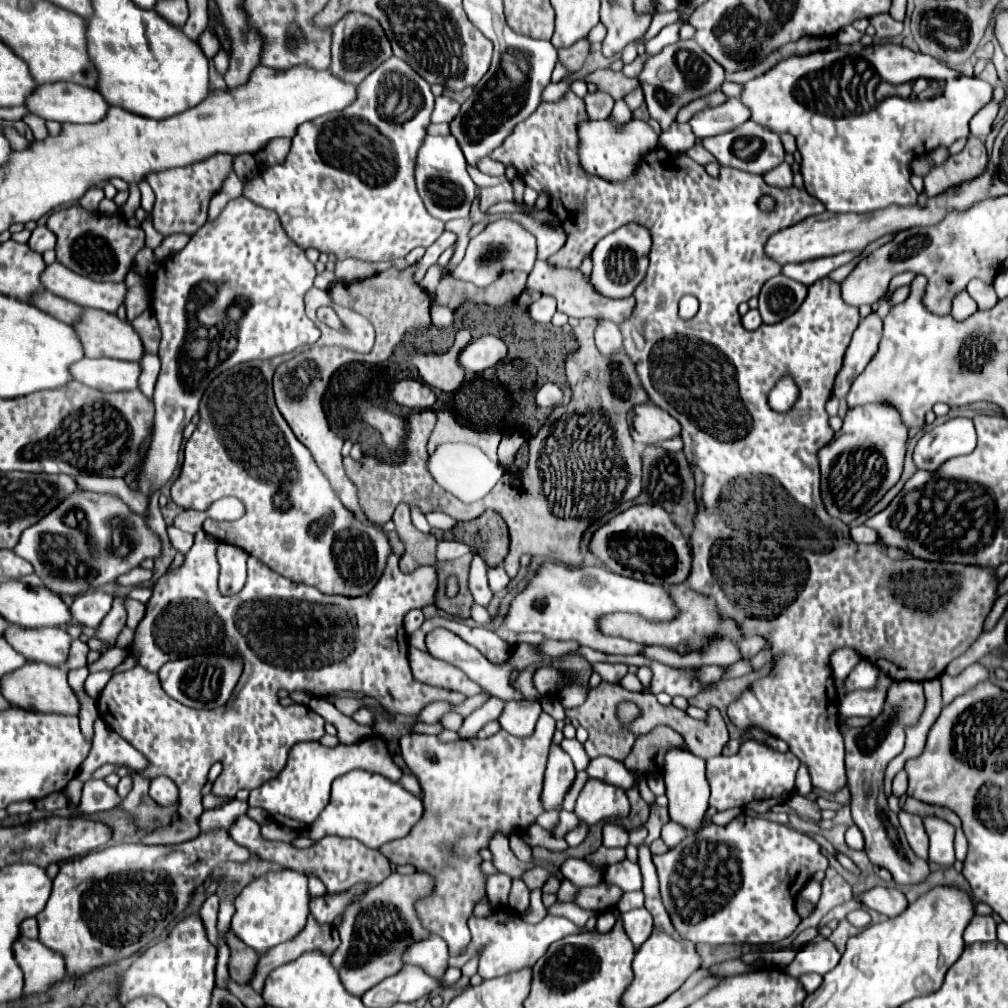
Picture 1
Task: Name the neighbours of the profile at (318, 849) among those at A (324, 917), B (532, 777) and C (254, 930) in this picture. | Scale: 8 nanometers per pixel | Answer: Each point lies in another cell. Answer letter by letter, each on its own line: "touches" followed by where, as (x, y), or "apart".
A: touches (338, 893)
B: touches (386, 858)
C: touches (297, 871)

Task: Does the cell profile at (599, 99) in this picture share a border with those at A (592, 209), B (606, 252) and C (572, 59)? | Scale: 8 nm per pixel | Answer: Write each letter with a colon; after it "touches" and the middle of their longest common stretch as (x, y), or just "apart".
A: touches (585, 109)
B: apart
C: apart

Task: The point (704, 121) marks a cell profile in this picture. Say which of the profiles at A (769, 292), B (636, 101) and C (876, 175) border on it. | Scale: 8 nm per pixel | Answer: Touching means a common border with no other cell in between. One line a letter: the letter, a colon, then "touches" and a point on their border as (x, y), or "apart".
A: apart
B: apart
C: touches (746, 106)

